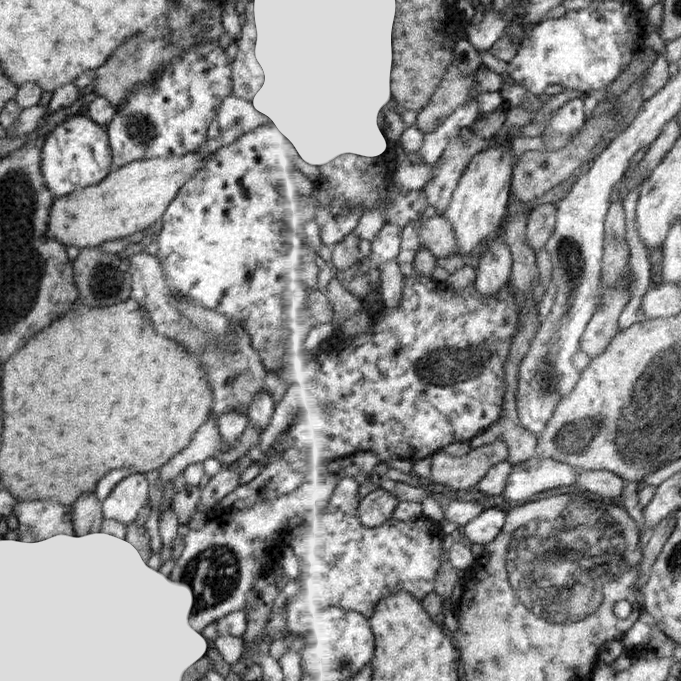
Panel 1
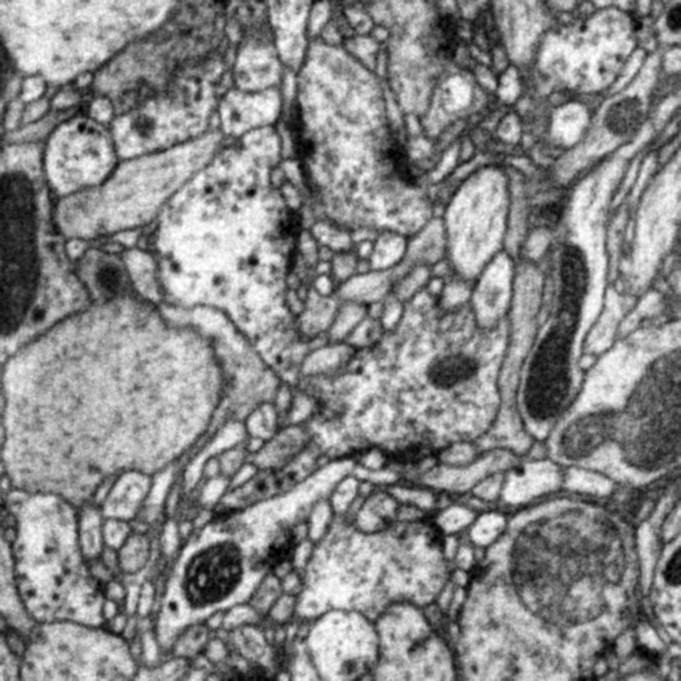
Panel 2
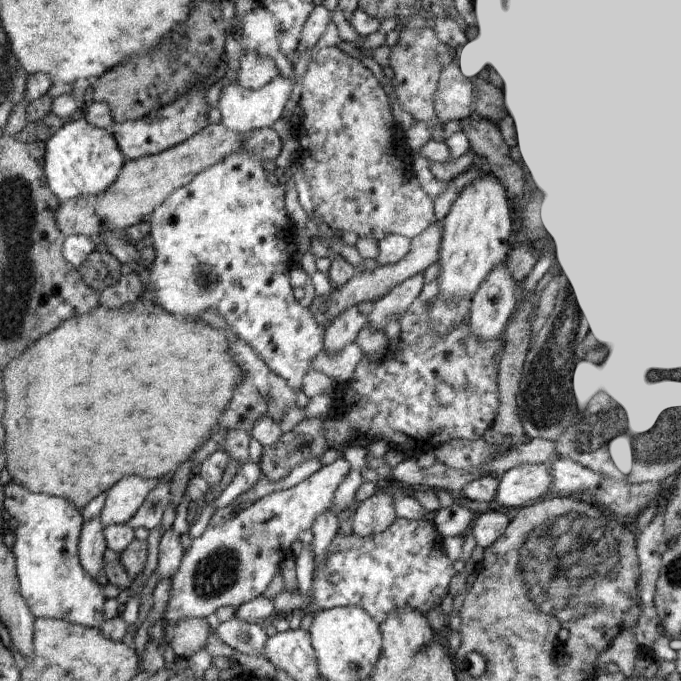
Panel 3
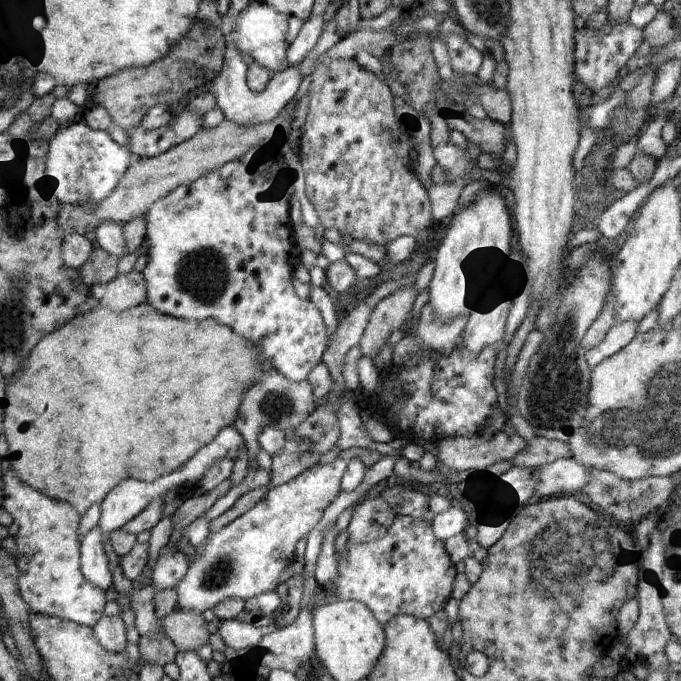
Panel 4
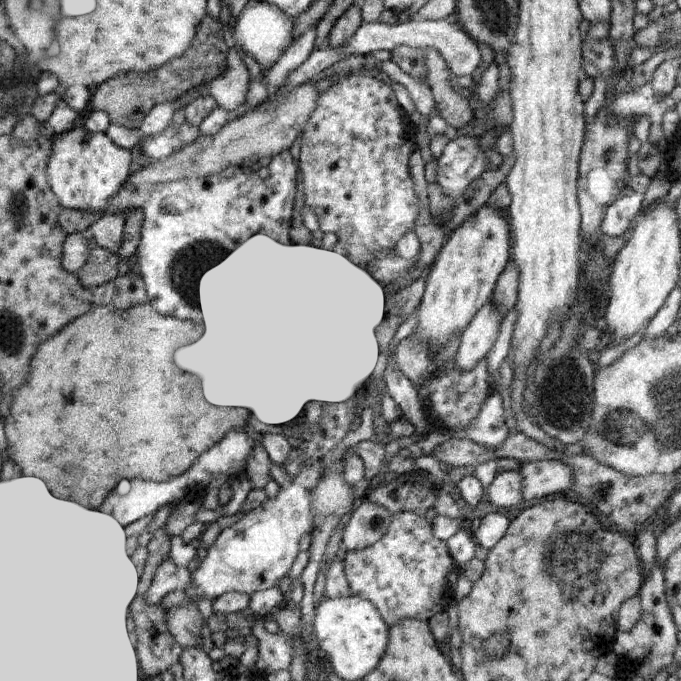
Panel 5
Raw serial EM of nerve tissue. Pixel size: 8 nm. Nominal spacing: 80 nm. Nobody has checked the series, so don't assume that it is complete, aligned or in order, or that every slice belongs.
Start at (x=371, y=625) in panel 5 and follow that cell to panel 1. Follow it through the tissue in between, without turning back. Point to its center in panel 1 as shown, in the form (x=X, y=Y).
(x=339, y=645)

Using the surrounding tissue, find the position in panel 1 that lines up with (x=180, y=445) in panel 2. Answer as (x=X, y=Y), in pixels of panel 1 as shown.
(x=180, y=449)

